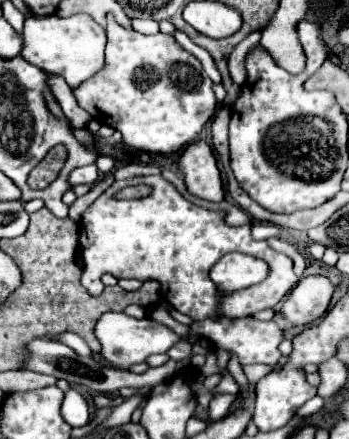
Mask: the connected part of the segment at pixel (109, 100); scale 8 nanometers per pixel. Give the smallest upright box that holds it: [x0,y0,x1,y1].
[74,19,218,155]

